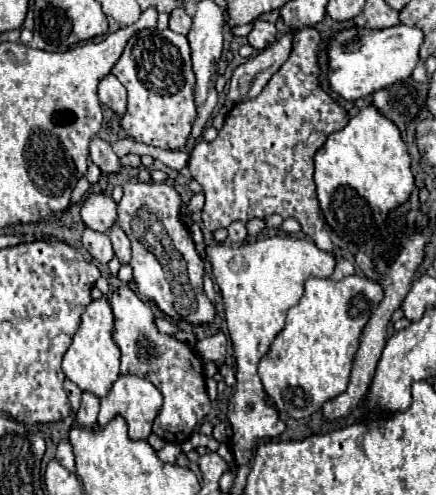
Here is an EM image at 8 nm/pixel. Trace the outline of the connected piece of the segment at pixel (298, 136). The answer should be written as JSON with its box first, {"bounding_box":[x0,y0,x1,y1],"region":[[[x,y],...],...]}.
{"bounding_box":[188,28,346,256],"region":[[[302,28],[302,30],[296,30],[294,32],[294,46],[292,46],[292,54],[290,54],[290,58],[282,64],[282,68],[270,78],[270,82],[266,84],[266,88],[254,98],[254,100],[248,100],[248,102],[240,102],[240,104],[236,104],[230,112],[228,112],[228,116],[226,116],[226,120],[224,120],[224,126],[222,126],[222,130],[218,132],[218,136],[216,136],[216,140],[214,142],[198,142],[196,146],[194,146],[194,150],[192,150],[192,154],[190,154],[190,162],[188,162],[188,168],[190,168],[190,172],[192,172],[192,178],[202,186],[202,190],[204,190],[204,194],[206,194],[206,204],[204,204],[204,208],[202,208],[202,222],[204,222],[204,226],[210,230],[210,232],[214,232],[214,230],[218,230],[218,228],[228,228],[234,220],[242,220],[242,222],[248,222],[250,218],[264,218],[266,214],[280,214],[280,216],[284,216],[284,218],[296,218],[300,224],[302,224],[302,230],[314,240],[314,244],[318,246],[318,248],[322,248],[322,250],[326,250],[326,252],[330,252],[333,256],[335,254],[335,245],[332,244],[332,239],[329,233],[324,230],[324,220],[322,220],[322,216],[320,216],[320,206],[318,206],[318,198],[316,198],[316,184],[314,184],[314,160],[312,160],[312,156],[316,154],[316,150],[318,148],[322,148],[322,144],[326,142],[326,138],[328,138],[328,134],[332,134],[332,132],[336,132],[336,130],[340,130],[340,128],[344,128],[344,124],[346,124],[346,112],[326,94],[326,92],[322,92],[320,90],[320,86],[318,86],[318,62],[316,62],[316,54],[318,54],[320,50],[320,35],[317,30],[314,28]]]}

